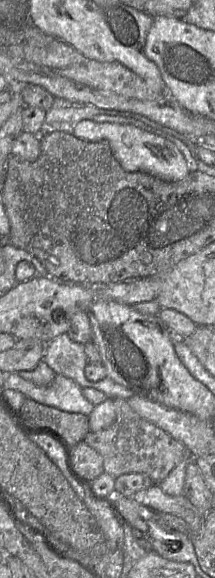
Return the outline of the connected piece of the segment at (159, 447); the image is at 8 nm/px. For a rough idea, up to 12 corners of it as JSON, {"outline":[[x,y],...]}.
{"outline":[[117,397],[114,423],[84,439],[113,478],[159,485],[192,459]]}

